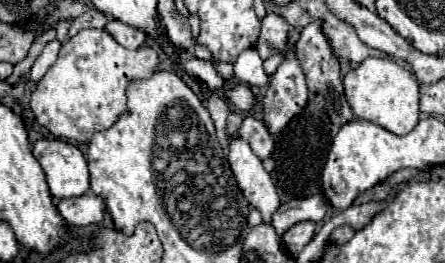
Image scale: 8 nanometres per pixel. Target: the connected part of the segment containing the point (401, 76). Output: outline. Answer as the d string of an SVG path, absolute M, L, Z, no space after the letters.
M366 58L344 76L344 94L358 118L370 120L392 134L404 136L418 124L418 80L392 58Z

